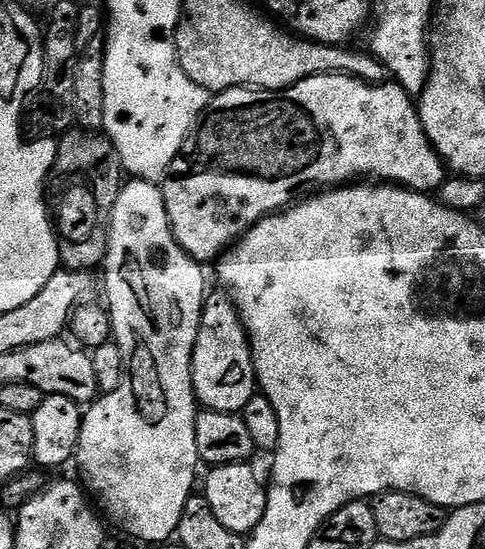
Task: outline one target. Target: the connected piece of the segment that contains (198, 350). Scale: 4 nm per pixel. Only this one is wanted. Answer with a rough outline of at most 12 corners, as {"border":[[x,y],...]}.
{"border":[[210,293],[191,360],[204,409],[240,414],[258,393],[237,306]]}

